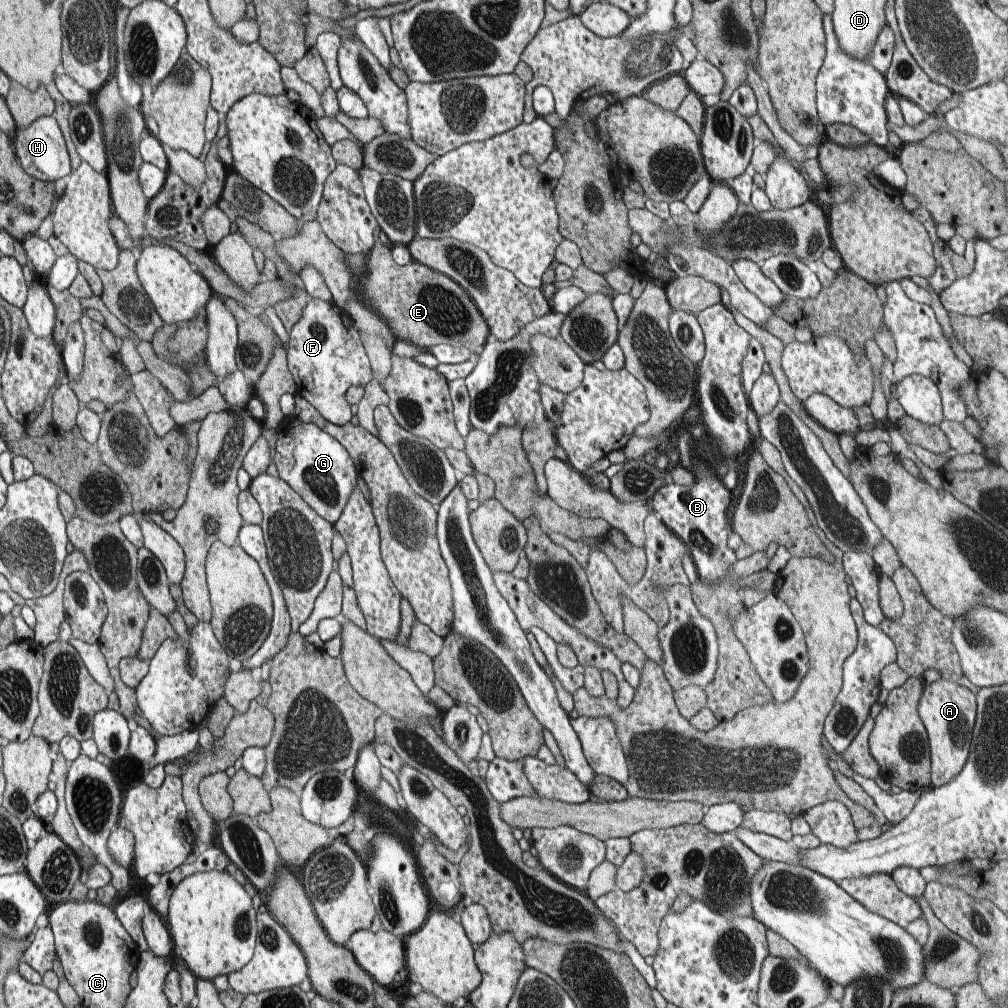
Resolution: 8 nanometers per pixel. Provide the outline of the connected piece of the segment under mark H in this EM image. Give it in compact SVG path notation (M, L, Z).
M44 115L37 118L29 127L16 128L17 133L13 139L15 153L22 168L39 181L55 182L58 178L68 178L70 174L70 156L60 132L60 126L53 115Z

